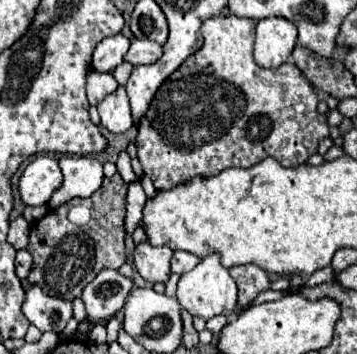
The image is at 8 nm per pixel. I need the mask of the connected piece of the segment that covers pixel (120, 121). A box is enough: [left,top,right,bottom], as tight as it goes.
[99,86,133,134]

